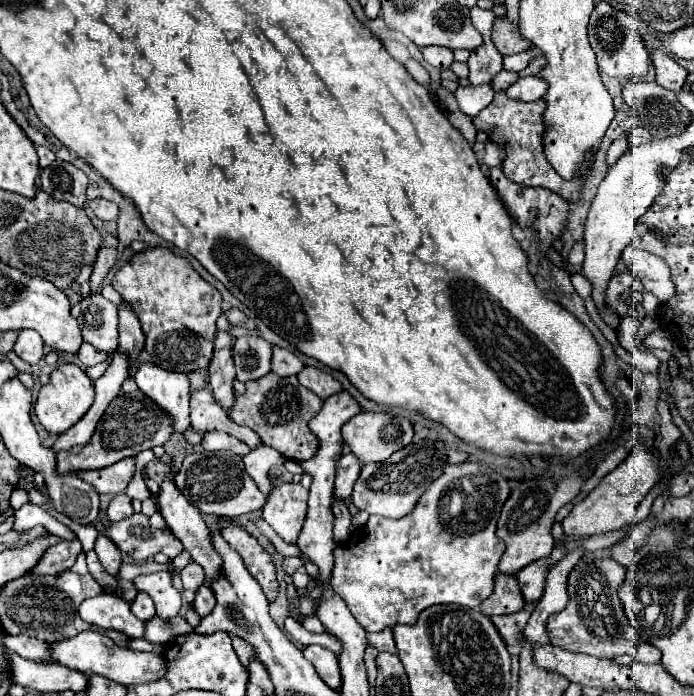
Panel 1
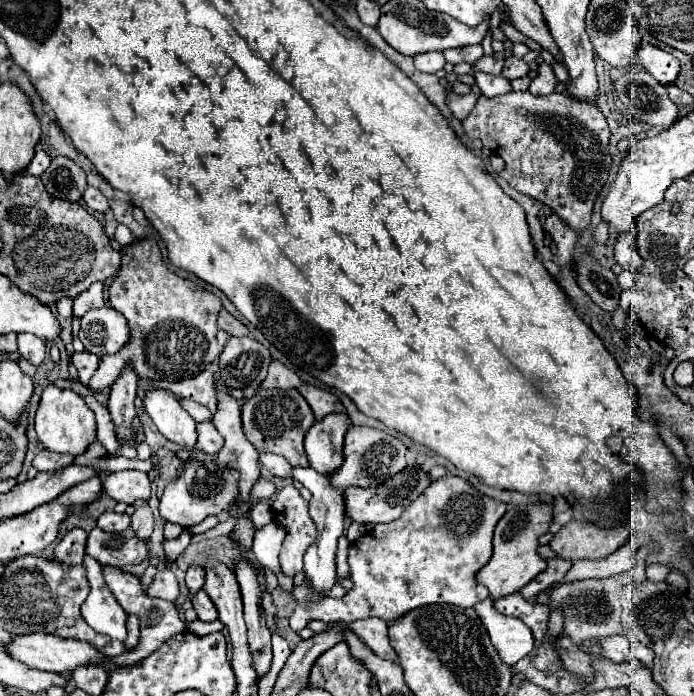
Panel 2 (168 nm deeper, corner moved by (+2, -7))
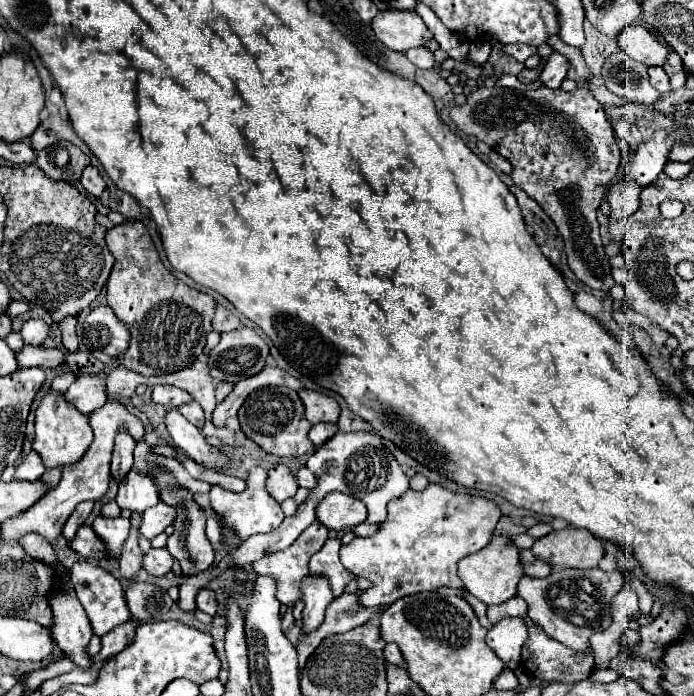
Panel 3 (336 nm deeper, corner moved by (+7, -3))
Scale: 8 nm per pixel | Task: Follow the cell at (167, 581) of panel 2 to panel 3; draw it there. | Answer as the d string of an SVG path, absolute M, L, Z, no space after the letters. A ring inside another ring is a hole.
M151 548L151 552L143 558L143 568L151 576L165 576L171 570L171 564L173 564L173 556L167 552L167 548L159 548L159 550Z

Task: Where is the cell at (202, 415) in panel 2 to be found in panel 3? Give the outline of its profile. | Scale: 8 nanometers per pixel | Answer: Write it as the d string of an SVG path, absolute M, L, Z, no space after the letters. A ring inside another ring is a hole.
M155 386L153 400L157 404L163 404L165 408L179 408L183 404L189 404L193 398L189 396L189 392L173 388L173 386Z

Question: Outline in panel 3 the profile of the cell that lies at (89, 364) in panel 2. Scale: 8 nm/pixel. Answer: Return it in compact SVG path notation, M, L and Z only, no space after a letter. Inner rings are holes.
M27 344L23 346L21 352L17 352L17 362L21 368L33 368L33 366L43 366L43 368L57 368L65 362L65 356L59 348L29 348Z

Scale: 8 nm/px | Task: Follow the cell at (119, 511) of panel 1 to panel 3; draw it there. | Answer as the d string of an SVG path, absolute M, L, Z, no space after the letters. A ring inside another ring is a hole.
M97 516L93 522L93 530L101 536L101 540L107 544L109 556L115 558L121 554L121 544L125 542L125 536L129 534L129 520L127 518L107 518L107 516Z

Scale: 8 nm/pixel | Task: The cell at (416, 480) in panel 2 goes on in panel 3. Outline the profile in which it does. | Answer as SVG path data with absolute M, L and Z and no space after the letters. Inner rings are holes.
M331 492L317 506L317 520L333 530L355 528L367 520L367 508L357 498L351 498L343 492Z

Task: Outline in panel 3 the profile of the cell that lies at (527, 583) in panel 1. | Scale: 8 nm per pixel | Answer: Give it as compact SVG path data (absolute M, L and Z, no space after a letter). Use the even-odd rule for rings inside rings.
M521 550L521 562L525 566L525 574L531 578L545 578L551 574L551 566L537 558L531 550Z

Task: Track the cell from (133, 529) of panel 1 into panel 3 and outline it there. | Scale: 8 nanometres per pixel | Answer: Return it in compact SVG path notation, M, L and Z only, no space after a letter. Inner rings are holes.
M81 526L73 538L73 542L69 542L69 546L81 556L81 558L107 558L107 546L105 542L95 534L95 530L91 526Z

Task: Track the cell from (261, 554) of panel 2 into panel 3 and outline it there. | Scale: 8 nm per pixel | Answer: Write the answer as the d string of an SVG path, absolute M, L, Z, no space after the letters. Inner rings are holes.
M253 468L249 472L249 480L247 480L247 490L241 492L241 494L235 494L235 492L229 492L221 486L213 486L211 492L209 492L209 498L211 498L211 506L213 510L217 512L219 518L223 516L229 516L229 526L235 530L235 532L265 532L265 512L275 512L271 514L275 520L273 526L279 526L281 524L281 508L279 504L265 492L265 478L267 478L267 472L263 468Z

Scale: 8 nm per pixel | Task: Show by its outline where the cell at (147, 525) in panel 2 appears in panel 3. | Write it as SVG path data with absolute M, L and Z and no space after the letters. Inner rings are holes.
M131 512L131 532L123 544L123 552L121 552L121 572L123 576L131 578L131 576L137 576L137 572L141 570L141 560L143 560L143 554L139 550L139 528L141 528L141 512Z

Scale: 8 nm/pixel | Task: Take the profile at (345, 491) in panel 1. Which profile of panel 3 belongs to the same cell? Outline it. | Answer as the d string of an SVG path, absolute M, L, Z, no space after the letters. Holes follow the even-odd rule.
M307 574L301 580L301 602L305 604L303 608L303 632L315 630L323 616L325 608L333 600L333 592L329 588L329 580L319 574Z

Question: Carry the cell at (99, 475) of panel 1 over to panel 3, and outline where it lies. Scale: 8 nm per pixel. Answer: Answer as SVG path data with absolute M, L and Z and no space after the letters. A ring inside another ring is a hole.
M137 468L129 470L127 476L119 482L119 494L117 494L117 504L127 510L137 510L143 512L149 506L155 506L159 502L159 492L153 484L153 480L139 472Z

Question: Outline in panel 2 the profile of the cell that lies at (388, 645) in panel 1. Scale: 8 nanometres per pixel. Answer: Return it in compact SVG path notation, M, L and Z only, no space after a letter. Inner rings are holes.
M366 618L366 620L356 620L354 624L346 624L350 630L380 658L398 662L398 654L388 642L388 624L378 618Z

